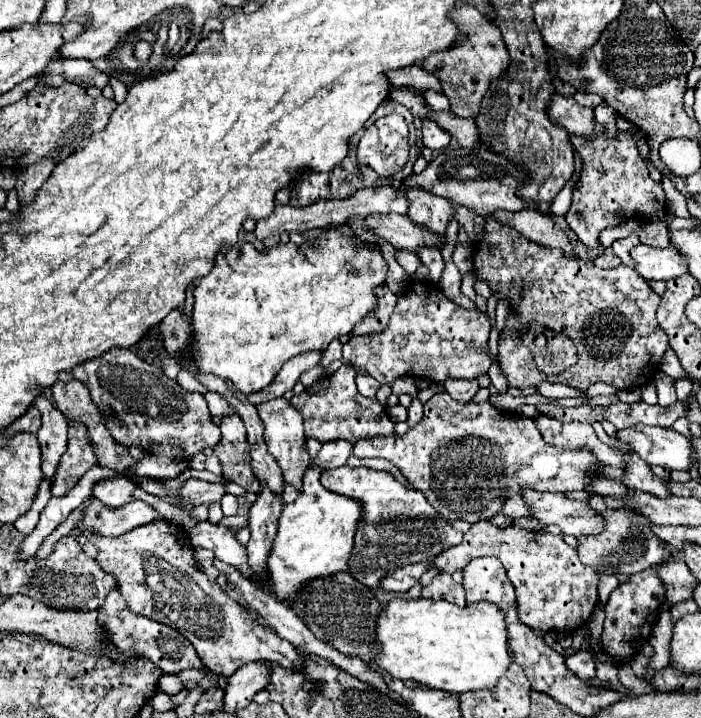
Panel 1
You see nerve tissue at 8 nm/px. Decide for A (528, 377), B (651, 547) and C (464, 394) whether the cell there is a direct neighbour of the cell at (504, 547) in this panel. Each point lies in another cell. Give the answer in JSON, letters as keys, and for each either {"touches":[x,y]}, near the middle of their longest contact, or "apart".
{"A":"apart","B":{"touches":[585,563]},"C":"apart"}

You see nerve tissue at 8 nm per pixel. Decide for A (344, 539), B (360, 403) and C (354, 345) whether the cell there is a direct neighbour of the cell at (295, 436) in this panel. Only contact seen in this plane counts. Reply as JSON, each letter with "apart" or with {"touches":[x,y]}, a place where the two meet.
{"A":{"touches":[303,477]},"B":{"touches":[300,417]},"C":"apart"}

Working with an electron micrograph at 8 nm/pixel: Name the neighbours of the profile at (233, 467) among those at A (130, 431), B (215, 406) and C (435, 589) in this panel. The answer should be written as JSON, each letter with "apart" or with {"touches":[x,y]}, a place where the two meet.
{"A":{"touches":[220,435]},"B":{"touches":[229,415]},"C":"apart"}

